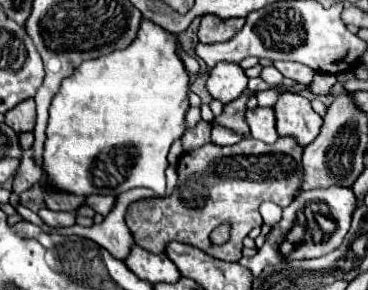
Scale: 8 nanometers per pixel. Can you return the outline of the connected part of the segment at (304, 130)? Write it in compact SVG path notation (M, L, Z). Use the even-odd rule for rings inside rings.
M291 91L279 93L273 111L277 119L277 133L295 137L299 145L309 145L323 123L321 115L313 111L309 99Z

